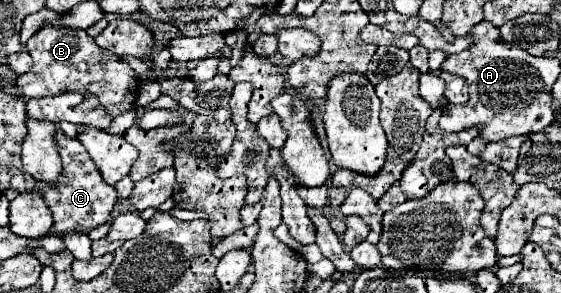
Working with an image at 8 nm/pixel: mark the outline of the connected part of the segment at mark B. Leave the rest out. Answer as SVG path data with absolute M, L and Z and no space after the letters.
M44 24L26 46L34 58L34 66L28 74L18 76L16 84L24 96L42 98L68 90L90 90L98 96L100 104L106 106L112 116L118 116L132 108L132 102L140 88L138 74L126 62L120 62L114 54L106 54L104 48L100 48L84 30L68 30L56 24Z

